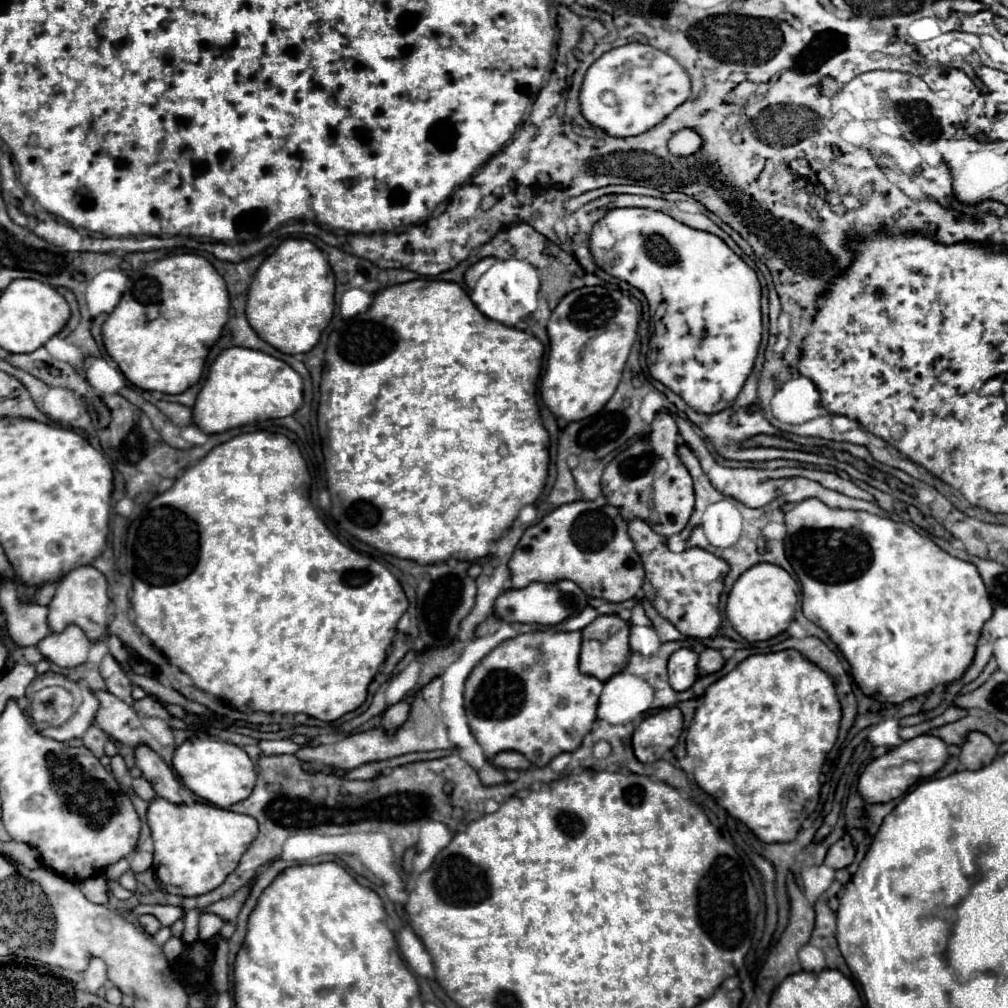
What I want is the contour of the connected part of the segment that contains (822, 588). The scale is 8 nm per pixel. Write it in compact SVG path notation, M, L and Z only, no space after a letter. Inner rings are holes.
M805 499L801 503L795 503L795 507L789 513L785 513L785 527L787 527L785 553L787 553L787 559L789 559L795 575L799 577L799 581L803 585L803 591L801 591L803 615L809 621L817 623L823 631L827 631L831 641L837 643L839 651L843 653L843 657L851 665L851 675L853 675L855 683L859 685L859 689L867 697L873 697L873 699L883 701L883 703L897 705L897 703L903 703L907 699L913 699L913 697L927 695L937 685L949 685L953 681L959 681L965 675L965 671L973 665L981 629L993 615L987 589L983 587L983 579L981 579L981 575L979 575L979 571L977 571L977 567L973 563L967 563L967 561L961 561L957 557L951 557L941 547L937 547L929 537L919 535L907 523L897 523L897 521L891 521L887 517L871 515L871 513L865 513L865 511L831 509L831 507L827 507L819 499Z

